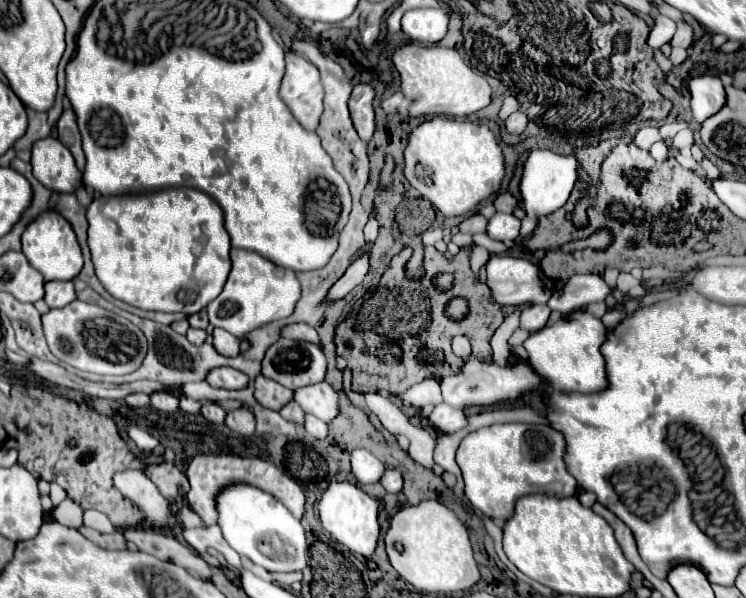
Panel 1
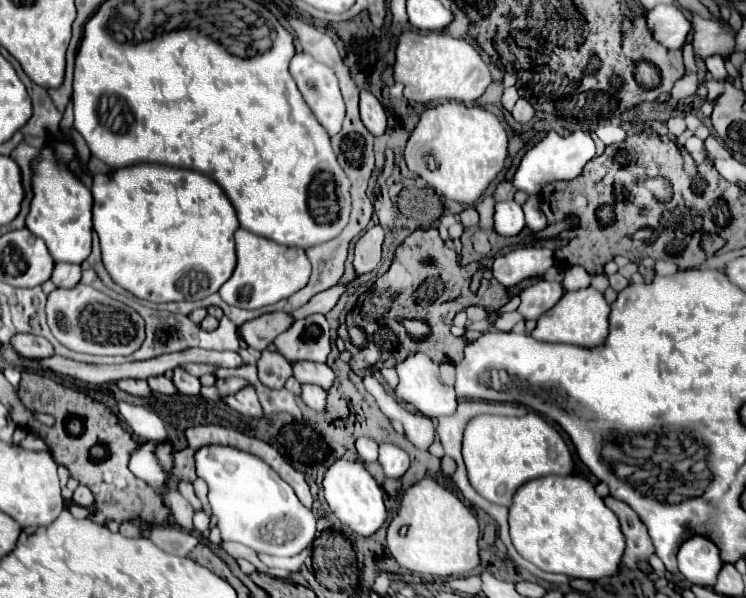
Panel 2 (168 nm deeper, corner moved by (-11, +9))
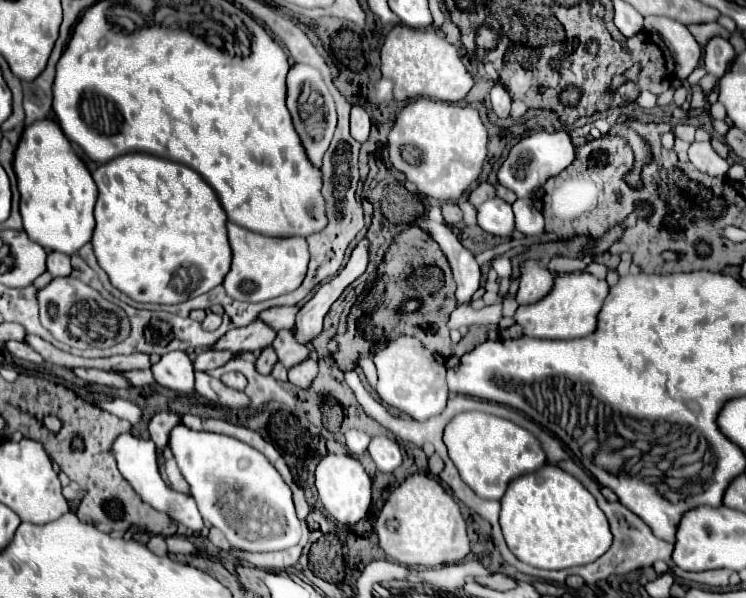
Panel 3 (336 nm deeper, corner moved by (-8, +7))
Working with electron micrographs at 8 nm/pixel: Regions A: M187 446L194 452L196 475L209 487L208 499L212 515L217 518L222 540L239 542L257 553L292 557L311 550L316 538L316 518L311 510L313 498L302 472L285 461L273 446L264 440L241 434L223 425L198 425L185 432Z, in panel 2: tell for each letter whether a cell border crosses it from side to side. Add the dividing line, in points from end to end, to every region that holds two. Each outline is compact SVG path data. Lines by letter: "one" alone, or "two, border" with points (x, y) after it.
A: two, border (193, 451), (203, 446), (217, 444), (232, 446), (256, 455), (310, 509)

